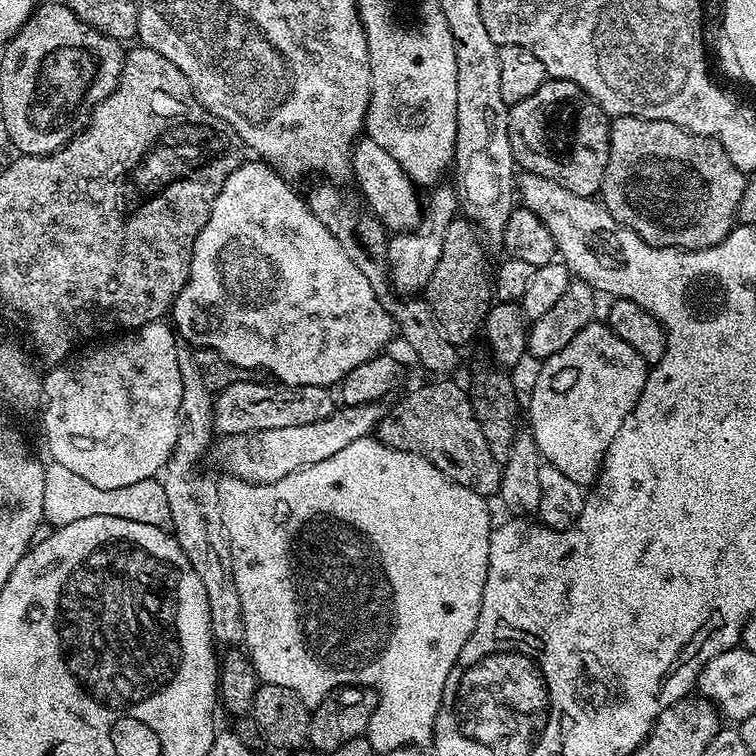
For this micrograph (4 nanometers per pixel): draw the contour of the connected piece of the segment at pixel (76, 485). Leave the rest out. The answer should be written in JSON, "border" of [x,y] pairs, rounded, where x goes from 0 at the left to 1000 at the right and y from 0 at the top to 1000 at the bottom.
{"border":[[[73,611],[60,618],[57,640],[57,689],[75,698],[103,690],[104,687],[122,684],[165,685],[168,689],[192,692],[206,700],[229,702],[228,679],[225,676],[220,648],[213,634],[201,631],[177,638],[173,643],[136,648],[123,643],[114,632],[94,626],[87,616]]]}

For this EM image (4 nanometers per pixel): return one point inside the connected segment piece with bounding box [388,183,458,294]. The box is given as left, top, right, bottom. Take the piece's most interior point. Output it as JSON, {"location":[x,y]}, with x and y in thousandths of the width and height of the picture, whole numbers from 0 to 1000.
{"location":[545,339]}

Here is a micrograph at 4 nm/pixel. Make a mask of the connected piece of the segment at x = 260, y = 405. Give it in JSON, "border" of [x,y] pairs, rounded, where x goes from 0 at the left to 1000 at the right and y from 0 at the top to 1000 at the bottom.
{"border":[[[310,505],[310,511],[299,511],[299,516],[284,520],[280,530],[280,565],[291,577],[302,577],[426,558],[426,553],[442,544],[438,522],[440,520],[426,511],[389,513],[369,505]]]}

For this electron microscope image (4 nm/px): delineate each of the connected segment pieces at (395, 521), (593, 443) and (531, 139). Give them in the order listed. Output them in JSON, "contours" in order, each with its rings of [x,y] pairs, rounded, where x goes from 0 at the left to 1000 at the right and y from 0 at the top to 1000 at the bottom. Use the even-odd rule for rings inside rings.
{"contours":[[[[496,575],[474,579],[474,585],[463,585],[463,590],[438,606],[415,611],[415,616],[405,616],[389,627],[378,627],[378,632],[369,638],[333,642],[311,632],[298,634],[290,636],[294,690],[303,712],[310,775],[315,775],[315,791],[320,796],[321,856],[340,894],[351,905],[389,913],[397,927],[409,934],[426,929],[431,918],[452,907],[471,905],[475,910],[493,910],[497,937],[484,970],[493,996],[512,997],[528,989],[570,985],[571,962],[582,938],[590,897],[632,823],[638,780],[646,769],[648,712],[653,697],[653,687],[646,679],[647,663],[627,653],[627,648],[616,648],[616,643],[606,643],[606,638],[590,634],[585,622],[575,619],[563,606],[513,593]],[[349,762],[376,762],[376,786],[349,786]]],[[[784,426],[765,437],[765,442],[759,442],[759,447],[754,447],[754,452],[738,463],[738,468],[718,478],[713,487],[714,493],[704,508],[704,525],[698,529],[697,565],[724,612],[743,622],[754,638],[782,643],[794,627],[794,616],[807,585],[812,585],[823,558],[828,558],[833,542],[839,542],[839,537],[847,532],[849,511],[854,511],[860,484],[849,468],[823,452],[823,447],[817,447],[817,442],[812,442],[803,427]]],[[[753,106],[720,107],[720,111],[701,130],[676,139],[672,146],[672,176],[677,194],[677,210],[693,228],[705,228],[717,235],[738,241],[754,257],[787,261],[802,230],[802,209],[807,204],[807,159],[766,114]]]]}

